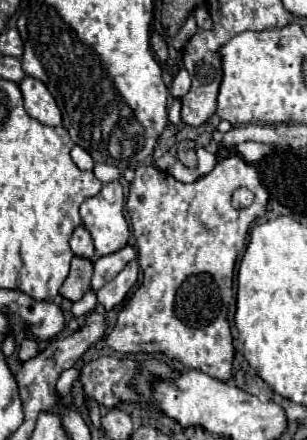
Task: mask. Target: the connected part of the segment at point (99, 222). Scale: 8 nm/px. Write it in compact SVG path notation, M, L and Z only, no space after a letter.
M119 181L105 183L101 191L81 203L81 223L95 243L97 257L111 255L129 243L129 225L125 221L125 195Z

